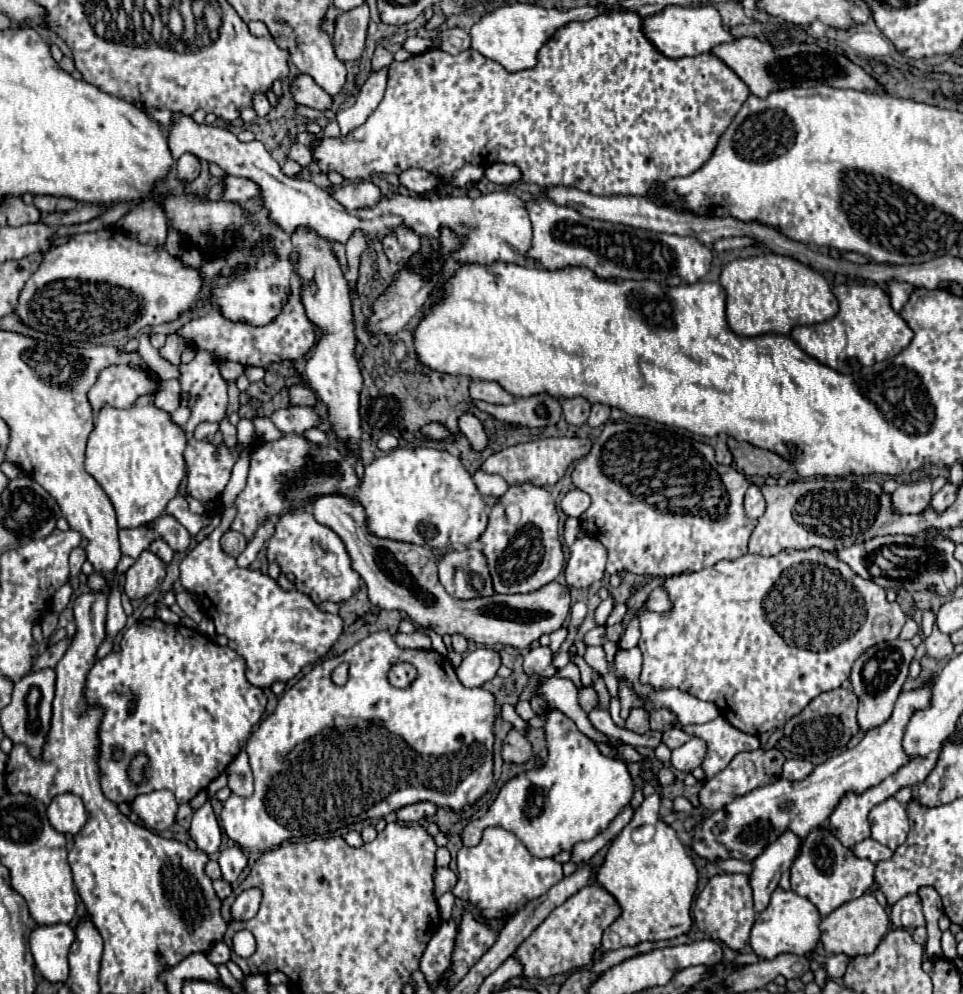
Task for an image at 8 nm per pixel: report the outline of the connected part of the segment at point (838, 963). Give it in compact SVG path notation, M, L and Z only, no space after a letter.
M815 951L811 953L810 959L816 961L826 971L829 978L842 978L847 969L850 958L845 954L823 957Z

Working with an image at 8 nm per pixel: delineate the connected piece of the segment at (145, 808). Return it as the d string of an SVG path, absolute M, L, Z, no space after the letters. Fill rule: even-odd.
M151 791L137 795L131 801L131 809L141 817L147 829L165 831L175 823L177 801L171 791Z

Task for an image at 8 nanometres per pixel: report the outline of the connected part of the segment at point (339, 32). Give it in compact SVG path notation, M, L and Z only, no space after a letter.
M367 3L343 11L335 19L335 33L333 33L333 47L335 55L341 61L355 61L361 59L365 49L365 35L369 25L369 7Z

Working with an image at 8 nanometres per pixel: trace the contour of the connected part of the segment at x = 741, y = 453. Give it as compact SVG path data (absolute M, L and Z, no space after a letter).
M733 437L727 439L727 445L733 453L733 463L737 471L745 475L779 475L789 469L789 463L773 451L759 449L751 443L735 441Z

